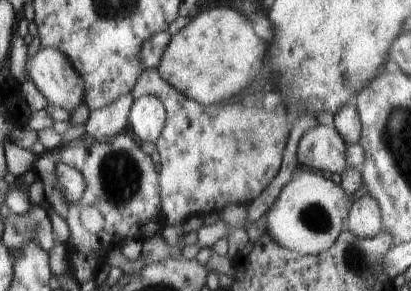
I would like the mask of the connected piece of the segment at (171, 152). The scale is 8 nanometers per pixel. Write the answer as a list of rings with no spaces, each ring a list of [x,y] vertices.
[[[156,69],[145,70],[141,74],[132,98],[140,98],[146,94],[158,98],[165,106],[167,114],[166,126],[155,142],[160,155],[160,164],[157,168],[158,184],[166,225],[171,224],[178,228],[180,222],[186,220],[188,216],[202,214],[213,218],[228,204],[247,205],[256,200],[276,178],[282,166],[284,139],[289,133],[284,100],[276,104],[276,100],[270,102],[268,98],[267,103],[260,102],[258,106],[244,106],[240,102],[230,106],[198,104],[186,98],[184,94],[180,94],[178,90],[174,90],[168,82],[164,82]]]

